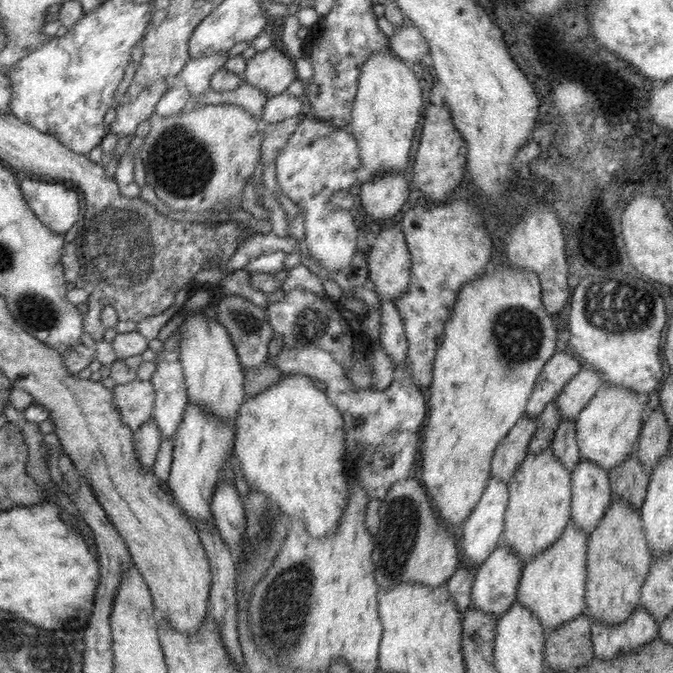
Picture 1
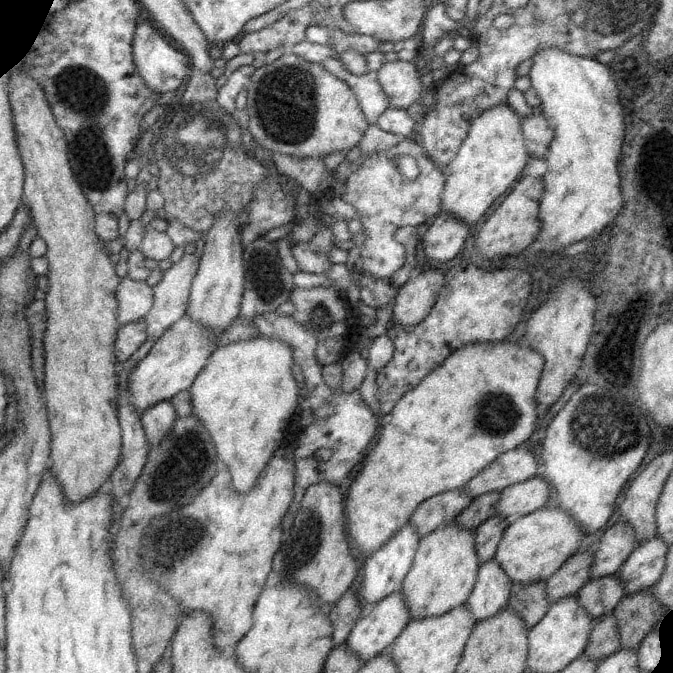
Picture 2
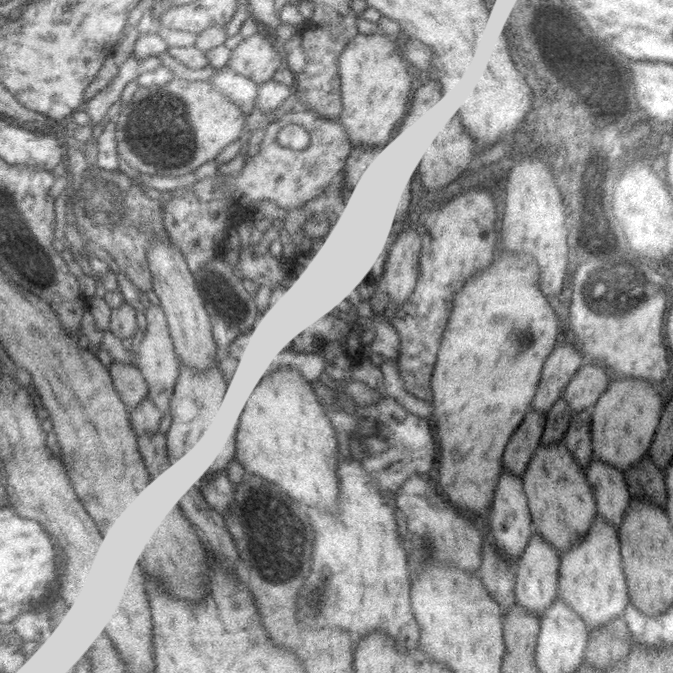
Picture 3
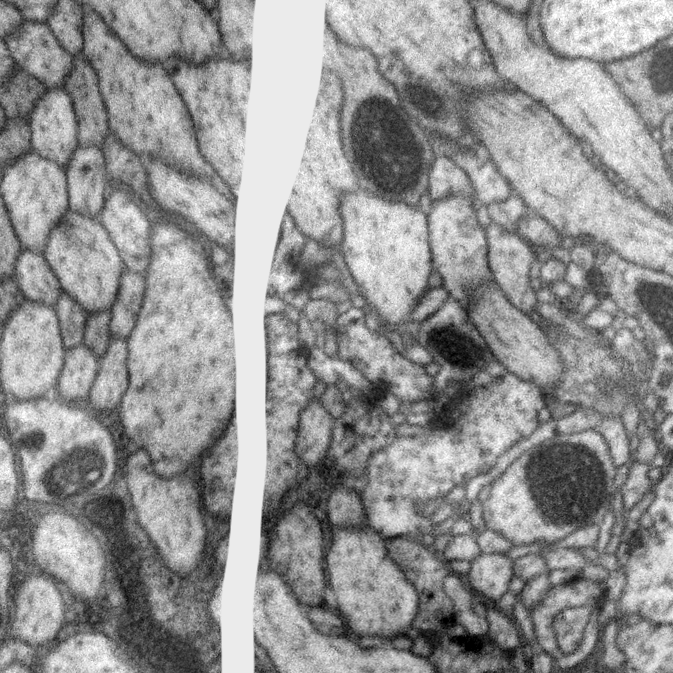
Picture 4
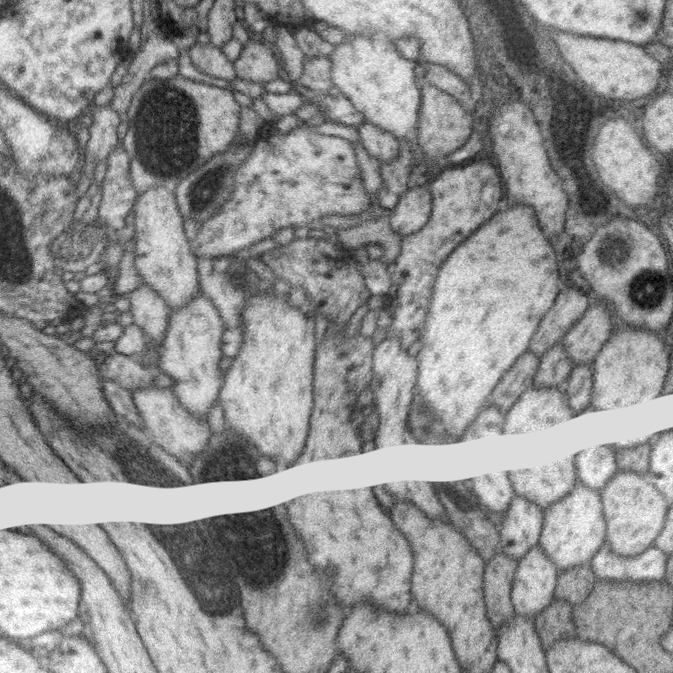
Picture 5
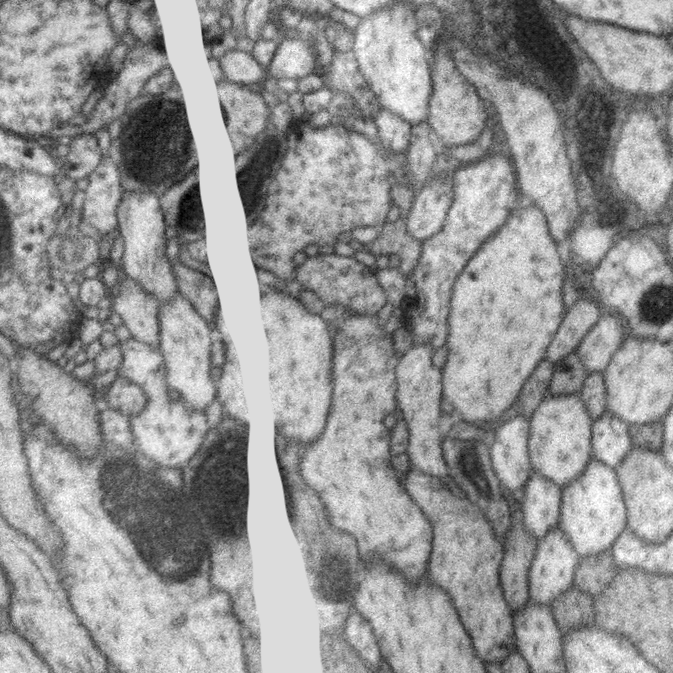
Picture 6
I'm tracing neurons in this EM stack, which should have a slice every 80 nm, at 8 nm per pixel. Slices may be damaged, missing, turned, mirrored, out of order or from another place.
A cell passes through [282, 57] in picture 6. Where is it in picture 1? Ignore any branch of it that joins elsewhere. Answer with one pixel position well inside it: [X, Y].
[267, 70]

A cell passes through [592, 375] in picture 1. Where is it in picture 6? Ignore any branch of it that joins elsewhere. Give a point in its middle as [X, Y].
[595, 350]

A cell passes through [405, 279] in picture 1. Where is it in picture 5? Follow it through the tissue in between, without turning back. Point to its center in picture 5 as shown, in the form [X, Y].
[411, 213]

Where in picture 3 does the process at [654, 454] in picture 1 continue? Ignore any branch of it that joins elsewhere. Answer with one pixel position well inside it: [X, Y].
[669, 439]

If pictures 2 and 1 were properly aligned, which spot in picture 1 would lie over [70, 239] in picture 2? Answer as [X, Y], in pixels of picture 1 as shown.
[45, 378]

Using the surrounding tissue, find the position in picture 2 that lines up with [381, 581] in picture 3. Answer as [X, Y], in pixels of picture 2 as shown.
[245, 558]

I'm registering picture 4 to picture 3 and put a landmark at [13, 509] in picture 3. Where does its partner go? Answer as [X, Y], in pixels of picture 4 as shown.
[594, 66]

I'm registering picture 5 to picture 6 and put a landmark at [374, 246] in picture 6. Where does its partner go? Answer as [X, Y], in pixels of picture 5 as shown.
[355, 234]

